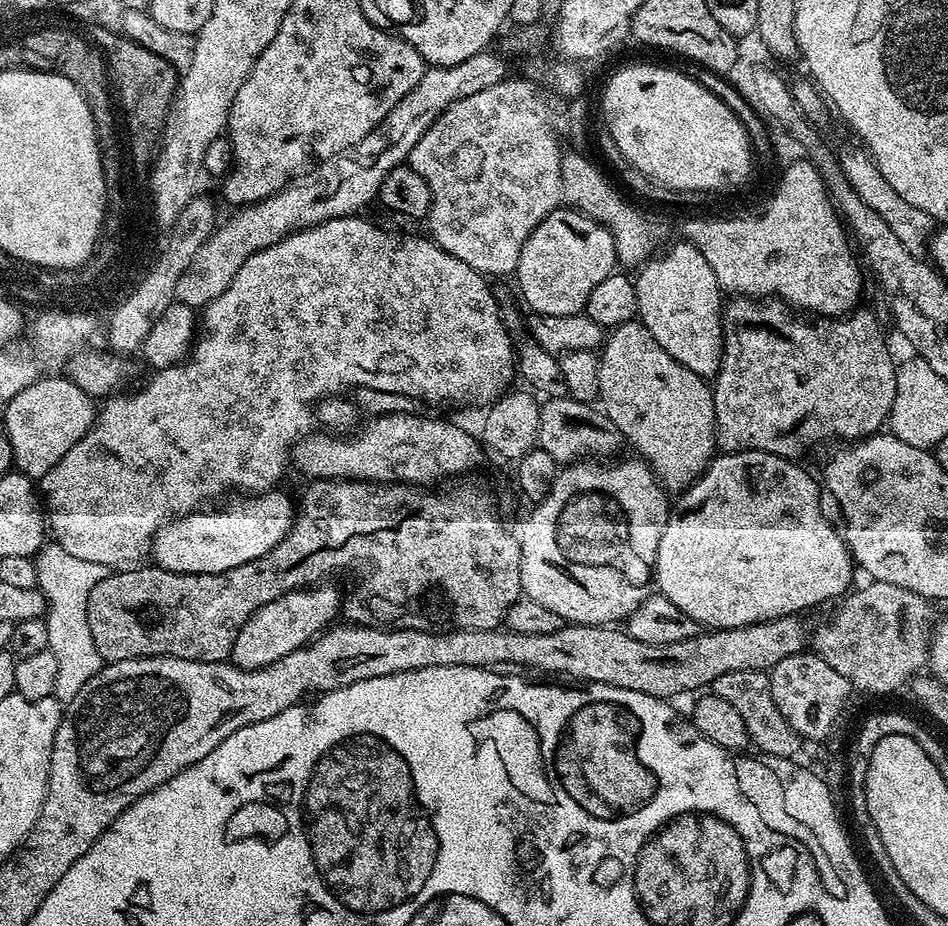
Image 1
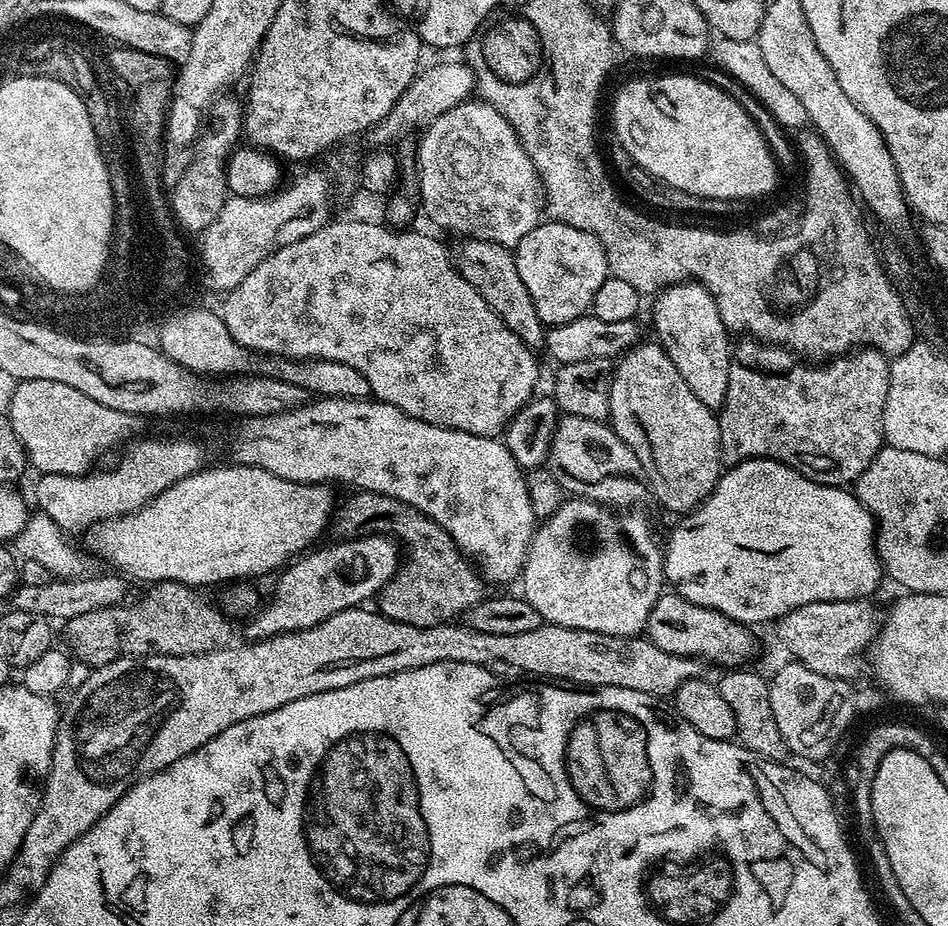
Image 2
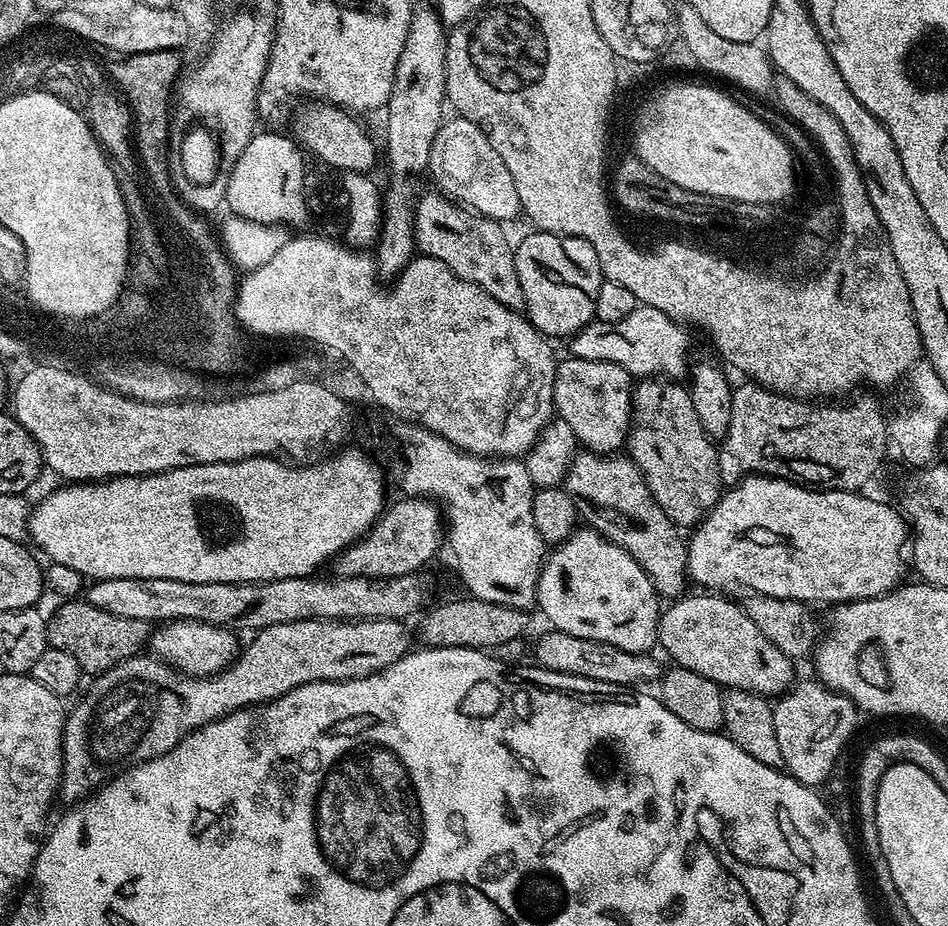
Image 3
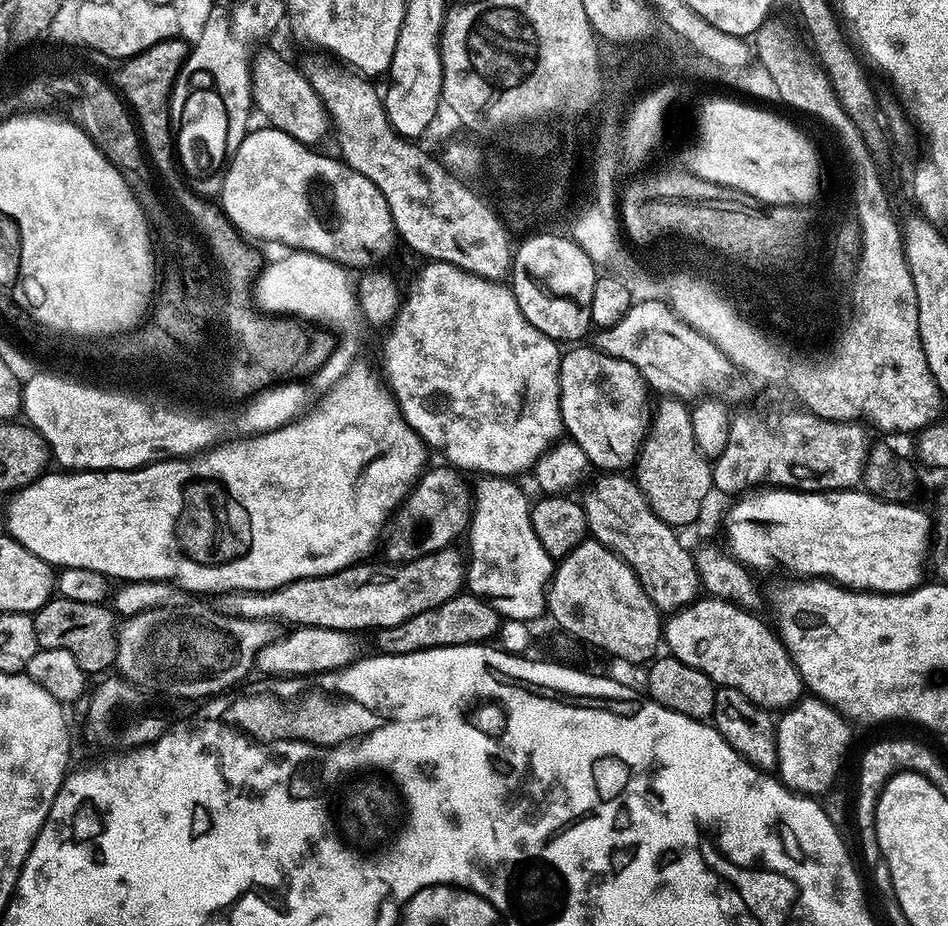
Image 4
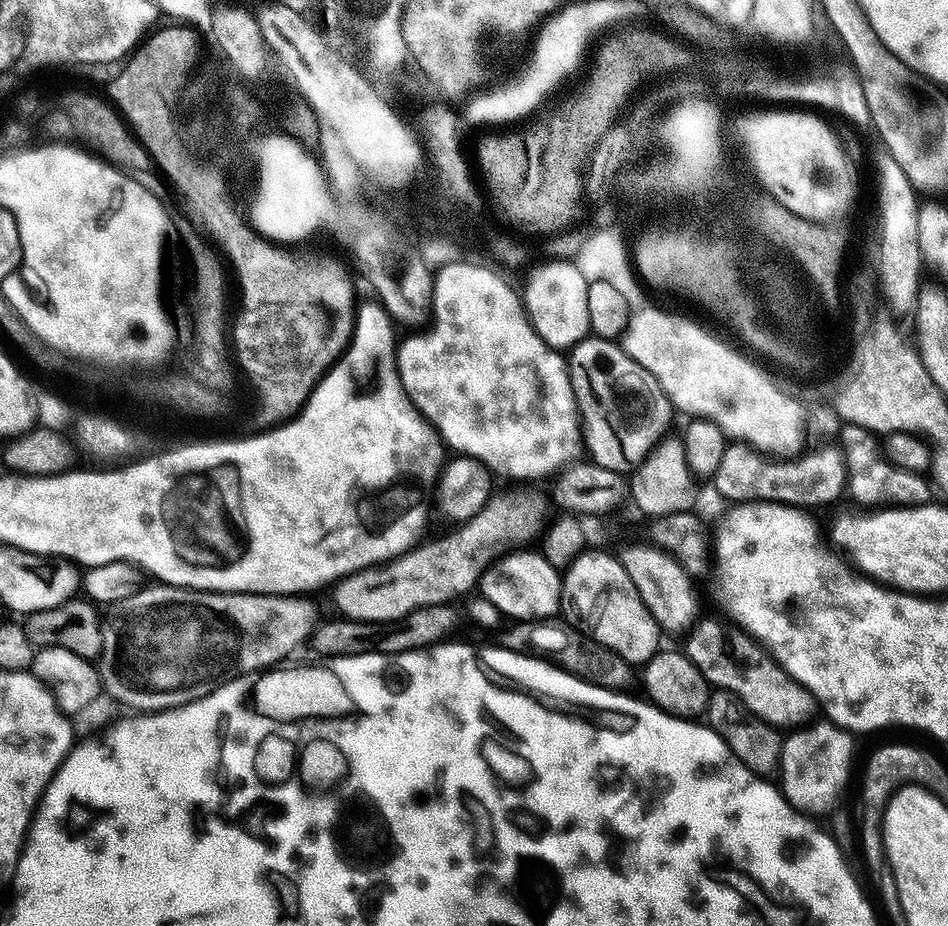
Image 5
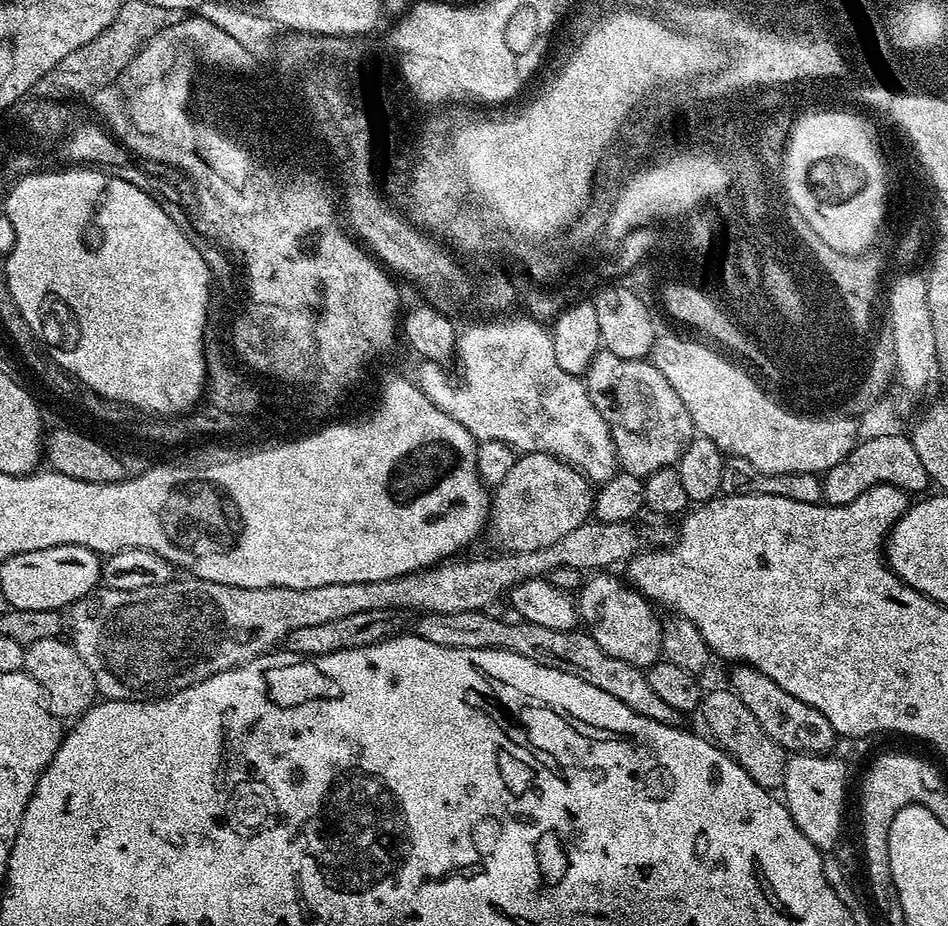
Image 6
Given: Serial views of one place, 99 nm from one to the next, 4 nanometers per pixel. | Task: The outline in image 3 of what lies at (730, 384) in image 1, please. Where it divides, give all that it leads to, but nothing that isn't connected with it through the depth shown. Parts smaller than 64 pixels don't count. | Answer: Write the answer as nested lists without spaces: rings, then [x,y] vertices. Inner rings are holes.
[[[748,382],[749,384],[736,384],[732,390],[732,401],[730,402],[730,426],[726,434],[719,441],[716,457],[718,458],[718,474],[721,485],[731,486],[739,484],[745,476],[771,476],[778,480],[791,480],[794,484],[802,484],[817,490],[827,490],[830,492],[860,492],[863,484],[875,474],[880,468],[880,463],[884,460],[884,451],[890,448],[889,421],[884,418],[884,412],[880,409],[880,404],[872,396],[860,396],[857,400],[852,400],[849,404],[844,402],[813,402],[808,398],[797,398],[786,396],[783,392],[773,392],[772,389],[764,387],[762,384]]]

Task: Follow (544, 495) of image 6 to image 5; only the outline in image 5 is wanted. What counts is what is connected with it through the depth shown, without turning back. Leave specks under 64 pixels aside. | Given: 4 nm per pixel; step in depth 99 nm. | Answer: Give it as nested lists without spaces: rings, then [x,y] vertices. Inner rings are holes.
[[[500,491],[490,497],[474,518],[453,528],[456,528],[453,532],[437,540],[425,539],[387,564],[363,568],[335,581],[336,608],[340,611],[337,613],[346,620],[381,624],[402,618],[419,608],[455,601],[455,596],[477,587],[480,575],[489,564],[517,550],[527,549],[536,532],[545,531],[542,521],[532,520],[530,493]]]

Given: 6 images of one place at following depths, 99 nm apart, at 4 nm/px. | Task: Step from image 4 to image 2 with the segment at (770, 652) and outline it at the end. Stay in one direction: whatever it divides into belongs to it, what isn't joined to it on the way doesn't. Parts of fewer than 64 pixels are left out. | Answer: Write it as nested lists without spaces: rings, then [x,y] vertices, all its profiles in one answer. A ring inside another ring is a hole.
[[[668,590],[656,599],[654,610],[650,610],[646,636],[654,646],[670,654],[699,658],[704,662],[709,660],[712,664],[721,664],[721,669],[735,670],[749,663],[747,660],[756,648],[752,632],[751,627],[726,618],[726,614],[713,608],[698,606],[677,596],[675,591]]]

